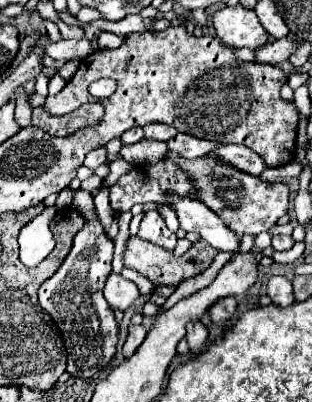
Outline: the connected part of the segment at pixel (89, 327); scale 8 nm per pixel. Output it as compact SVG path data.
M81 189L73 191L73 207L83 215L85 225L75 235L73 249L65 257L59 271L39 287L39 305L53 317L63 335L67 349L67 373L89 379L113 359L117 345L119 327L111 307L103 297L103 285L111 273L113 241L105 235L89 193Z

